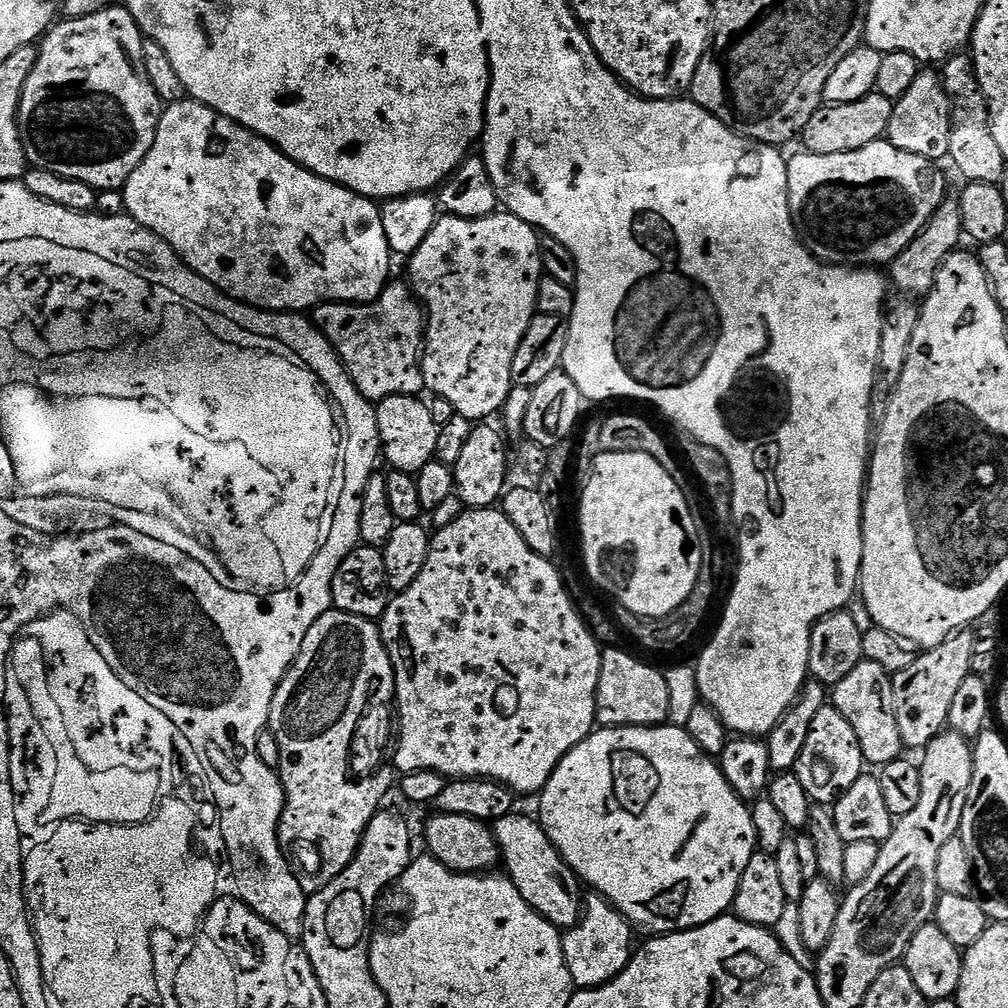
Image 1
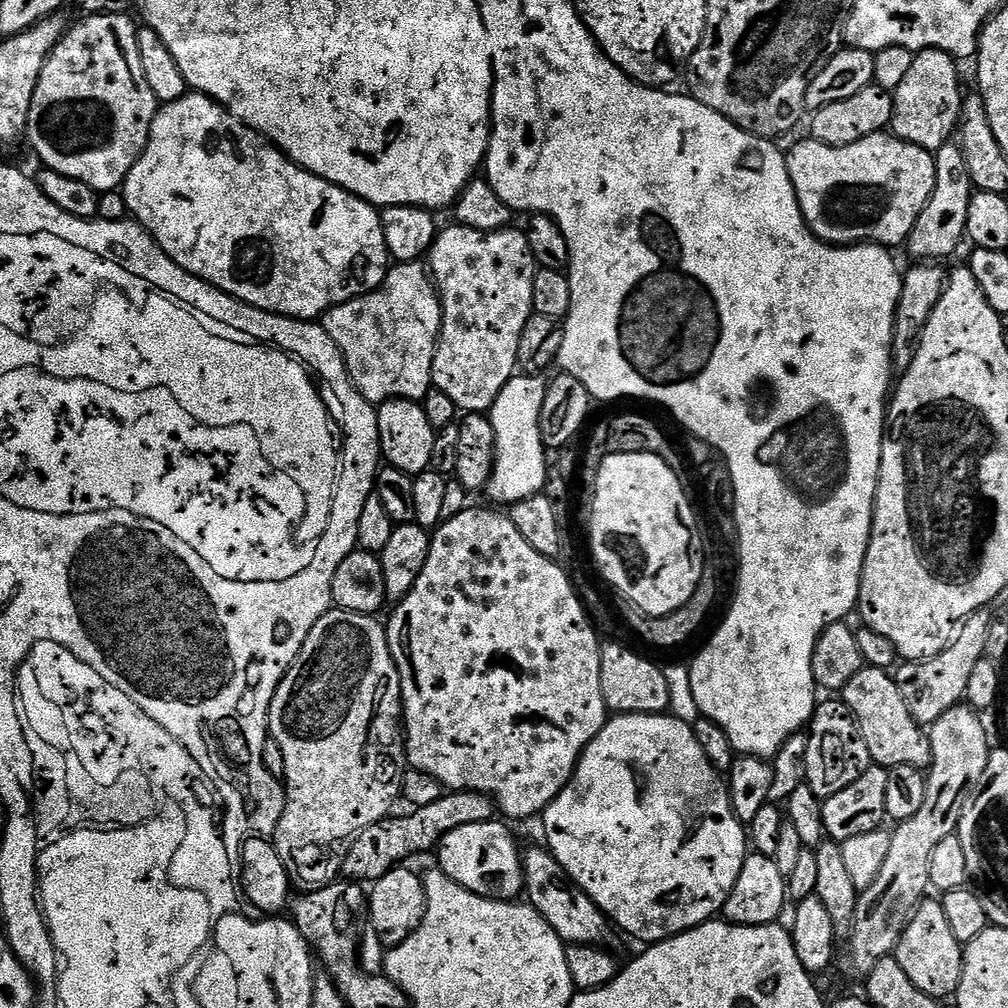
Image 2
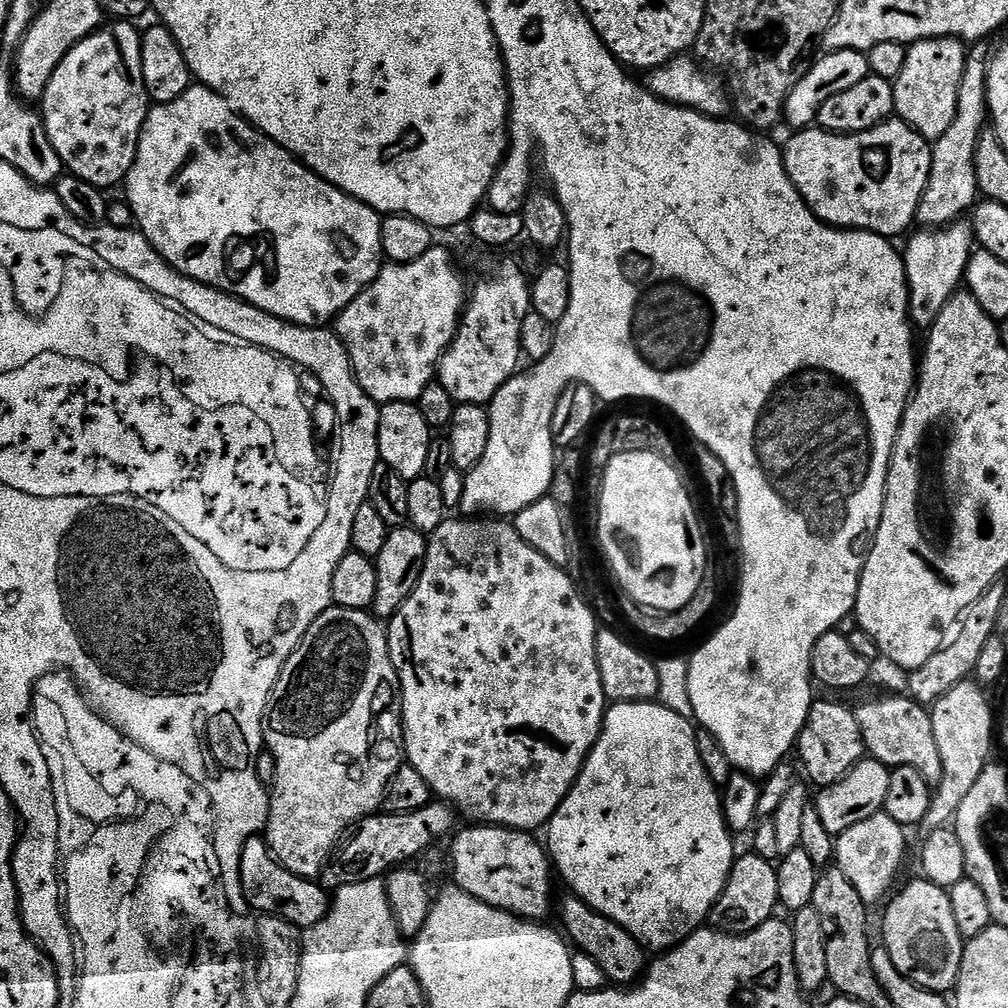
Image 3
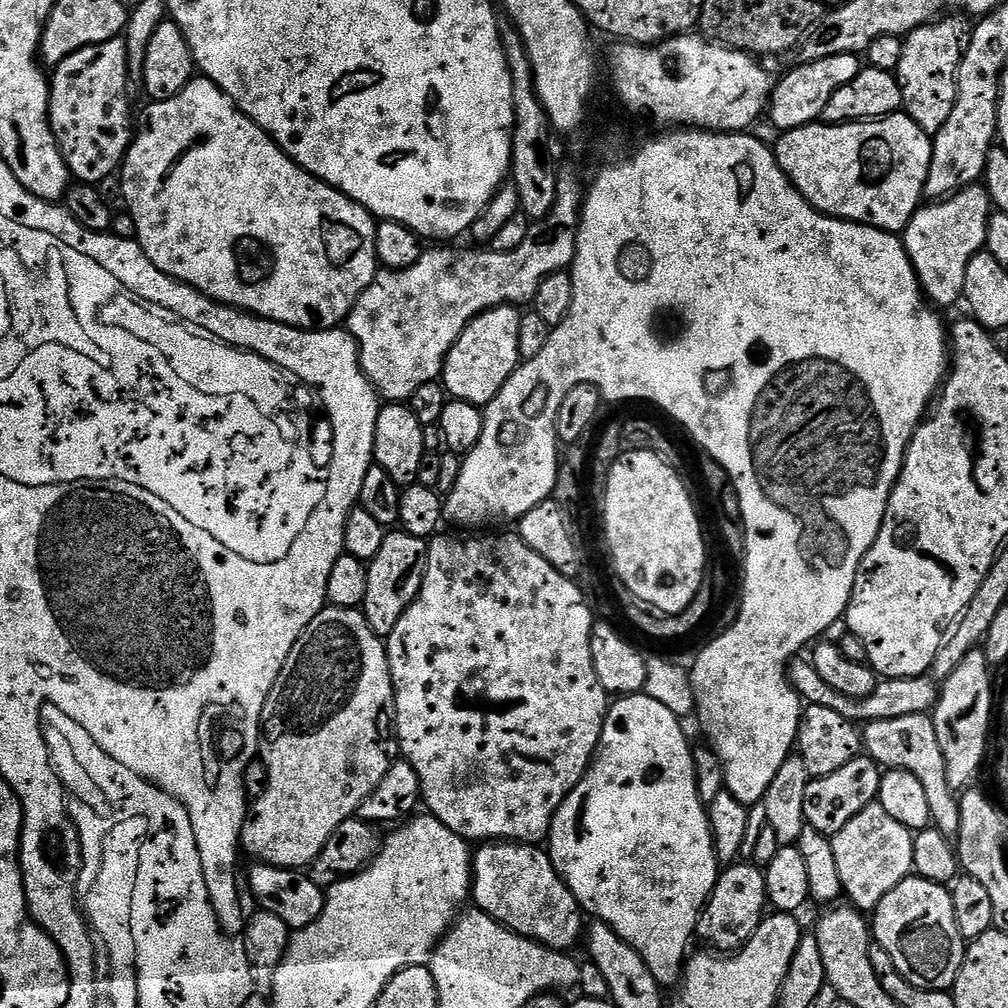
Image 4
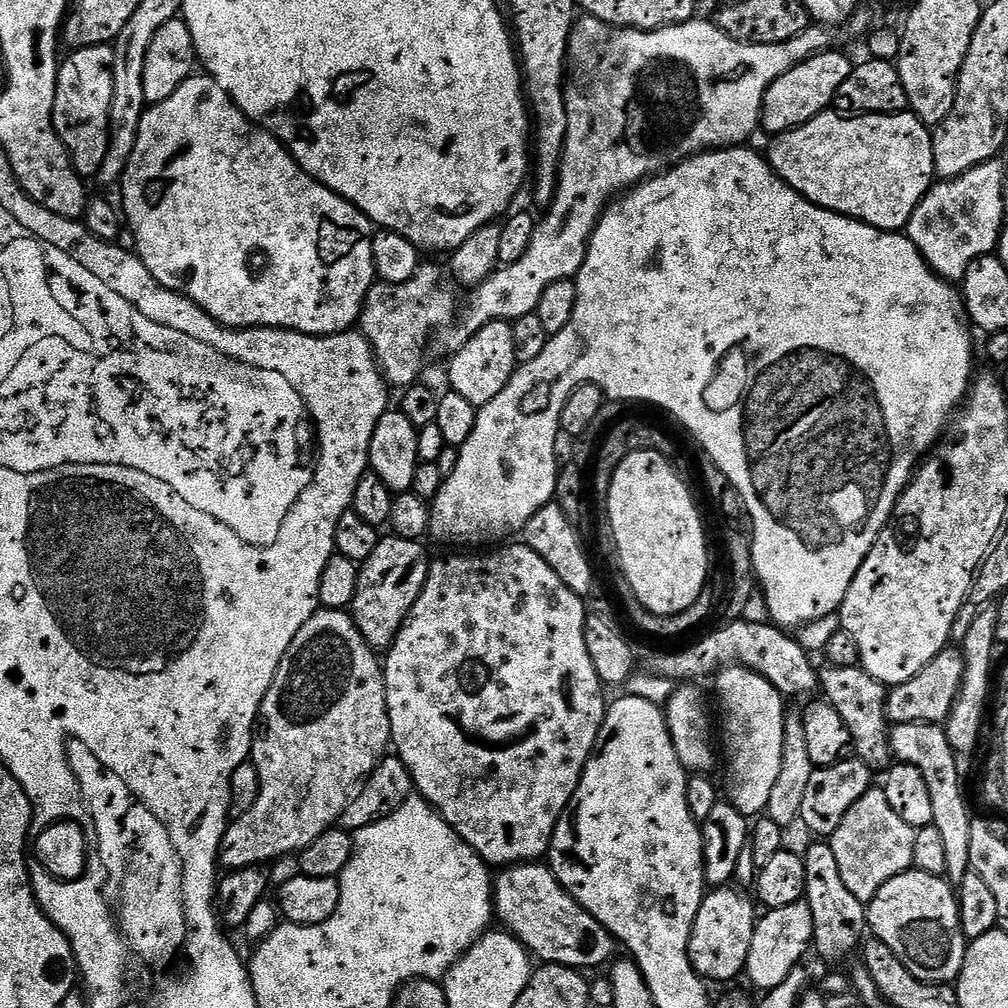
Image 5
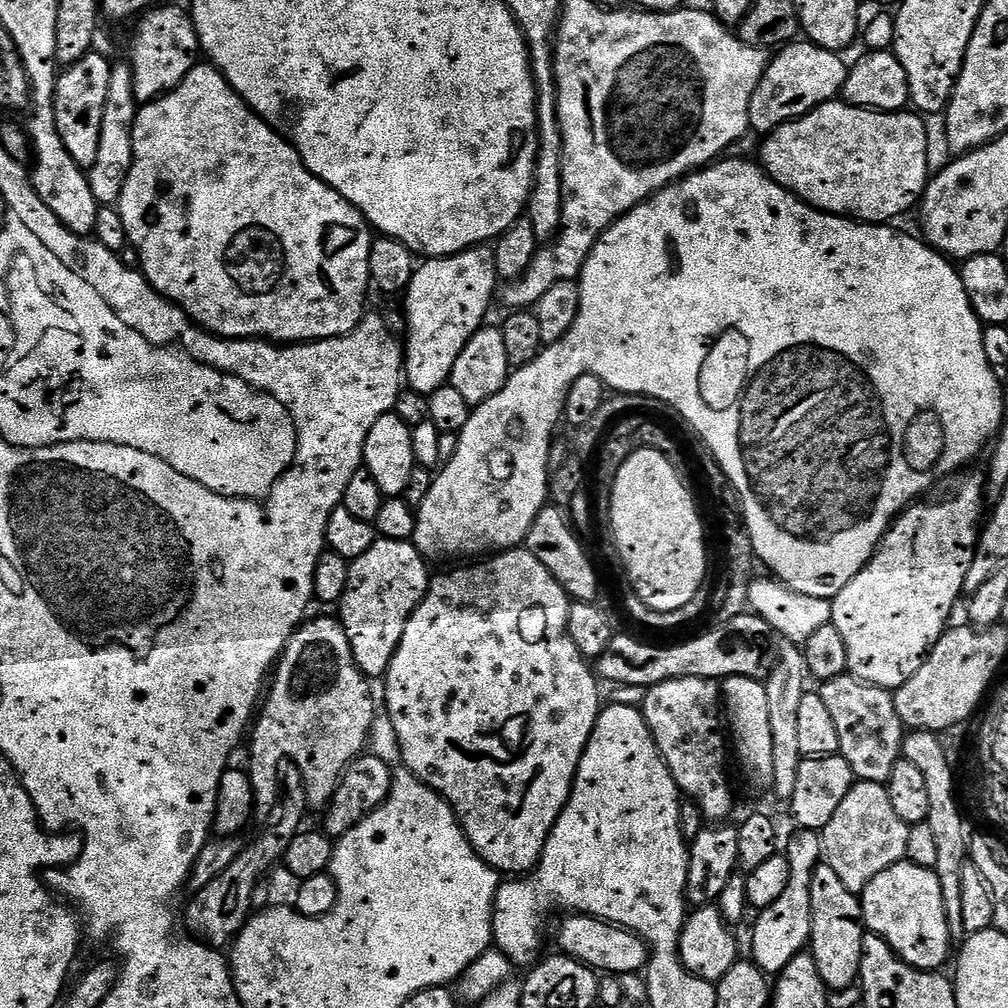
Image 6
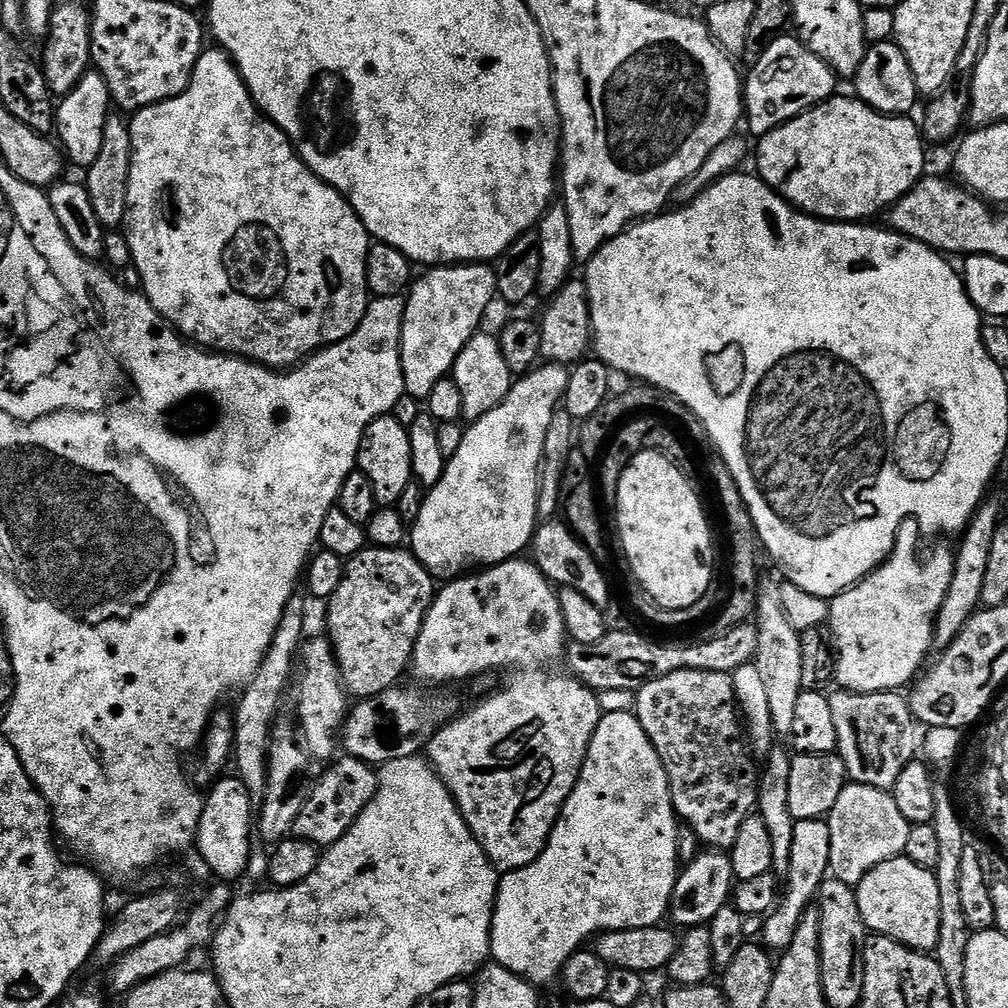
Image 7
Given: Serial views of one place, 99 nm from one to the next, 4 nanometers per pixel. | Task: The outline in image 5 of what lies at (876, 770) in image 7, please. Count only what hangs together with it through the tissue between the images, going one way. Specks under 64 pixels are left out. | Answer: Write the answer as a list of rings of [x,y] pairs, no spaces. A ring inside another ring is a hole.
[[[828,664],[819,669],[820,687],[823,699],[827,700],[842,722],[846,722],[846,730],[850,730],[852,738],[851,751],[855,759],[861,760],[864,765],[873,770],[884,770],[889,767],[893,759],[892,747],[888,741],[890,721],[886,714],[889,689],[859,666],[834,666]]]

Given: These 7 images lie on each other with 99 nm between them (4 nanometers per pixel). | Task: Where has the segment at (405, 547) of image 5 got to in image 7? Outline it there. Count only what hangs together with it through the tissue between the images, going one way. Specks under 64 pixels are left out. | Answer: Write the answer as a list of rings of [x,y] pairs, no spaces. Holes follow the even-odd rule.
[[[366,547],[347,561],[342,583],[326,602],[328,629],[326,635],[332,642],[336,665],[340,668],[341,681],[349,693],[356,698],[376,696],[387,688],[401,683],[400,675],[409,671],[412,651],[418,642],[422,622],[432,605],[438,588],[434,577],[416,560],[411,551],[399,548]]]

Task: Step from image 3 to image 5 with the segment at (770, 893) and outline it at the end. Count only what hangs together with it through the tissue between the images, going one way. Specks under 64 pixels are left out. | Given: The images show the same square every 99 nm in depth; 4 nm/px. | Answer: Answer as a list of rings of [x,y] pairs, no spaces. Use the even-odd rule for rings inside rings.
[[[736,886],[712,888],[705,895],[698,918],[694,918],[694,930],[690,930],[688,947],[690,962],[705,981],[732,980],[735,976],[745,975],[758,919],[755,907],[753,897]]]

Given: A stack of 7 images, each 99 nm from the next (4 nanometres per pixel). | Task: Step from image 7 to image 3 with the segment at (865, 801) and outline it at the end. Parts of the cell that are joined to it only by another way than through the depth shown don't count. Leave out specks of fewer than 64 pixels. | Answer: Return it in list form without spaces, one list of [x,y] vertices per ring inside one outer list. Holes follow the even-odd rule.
[[[883,811],[874,814],[874,818],[866,818],[866,822],[858,822],[858,826],[850,826],[850,830],[835,837],[835,867],[840,868],[846,878],[850,878],[850,886],[858,890],[865,904],[875,906],[891,890],[904,864],[904,832],[905,825],[894,822],[894,818]]]

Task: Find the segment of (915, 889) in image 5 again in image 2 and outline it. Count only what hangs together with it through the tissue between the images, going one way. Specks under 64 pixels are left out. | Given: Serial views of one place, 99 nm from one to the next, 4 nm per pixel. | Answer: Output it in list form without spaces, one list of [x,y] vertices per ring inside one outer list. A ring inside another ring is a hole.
[[[925,899],[917,906],[894,955],[902,970],[906,970],[910,982],[918,986],[918,990],[922,990],[927,996],[951,997],[960,984],[960,975],[964,969],[964,948],[950,931],[950,922],[946,922],[946,910],[942,910],[940,900],[932,899]]]

